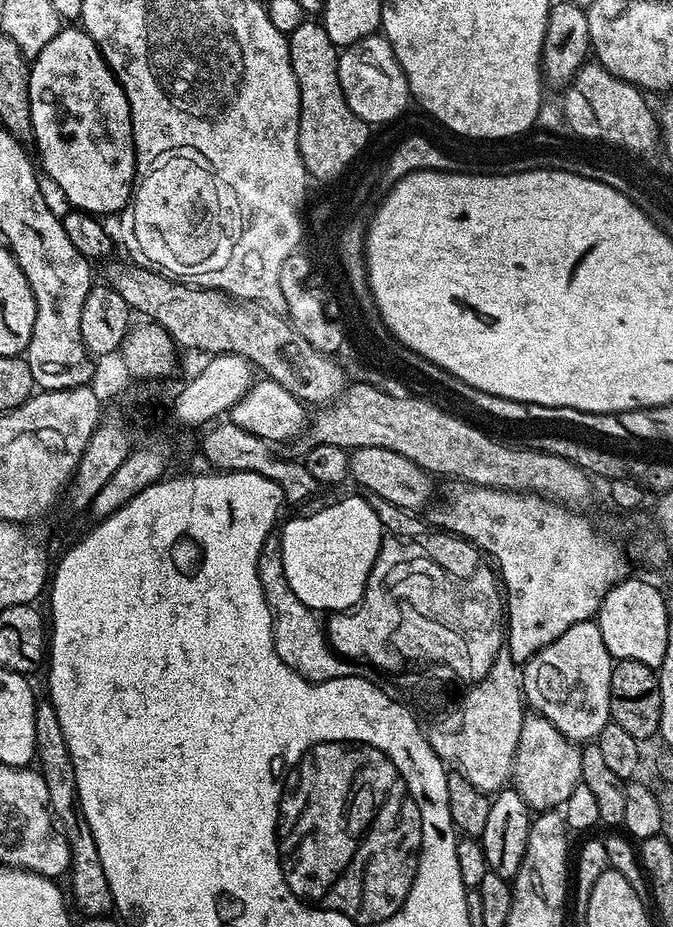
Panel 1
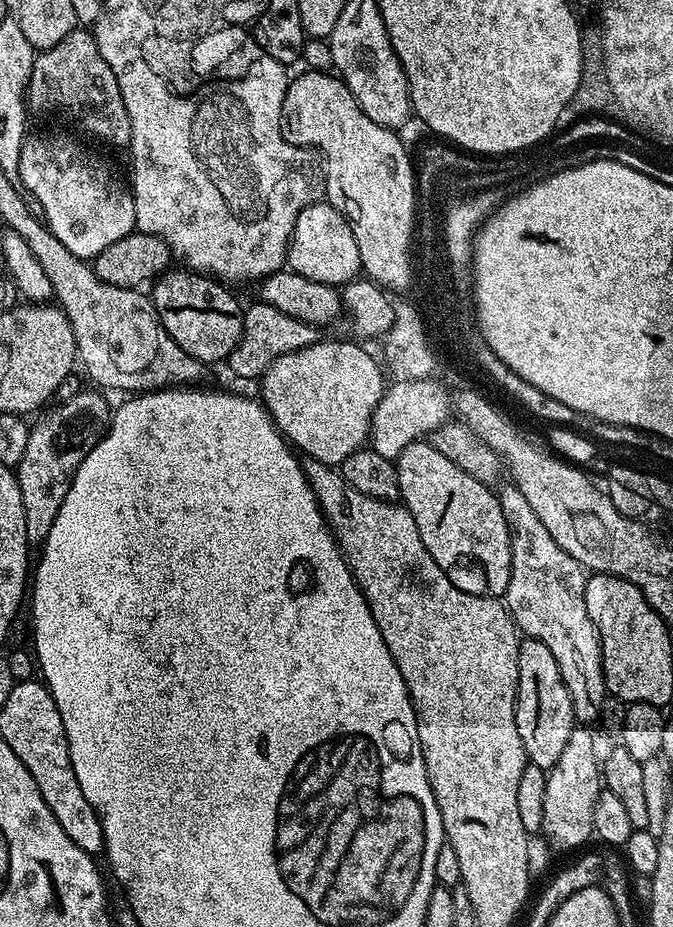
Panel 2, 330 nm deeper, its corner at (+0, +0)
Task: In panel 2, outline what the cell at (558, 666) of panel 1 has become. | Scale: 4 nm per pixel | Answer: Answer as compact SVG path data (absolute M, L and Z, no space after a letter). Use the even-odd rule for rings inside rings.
M531 638L521 639L518 650L516 721L528 763L545 770L556 765L566 742L570 742L570 734L578 726L574 706L570 702L570 690L566 690L566 682L562 682L562 670L558 670L554 654L550 654L542 642Z

